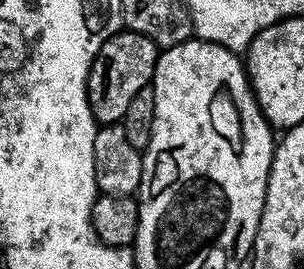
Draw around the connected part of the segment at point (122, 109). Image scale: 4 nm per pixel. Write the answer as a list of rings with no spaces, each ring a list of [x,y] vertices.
[[[121,31],[102,43],[88,72],[88,102],[97,123],[114,125],[123,122],[130,99],[150,84],[156,70],[157,56],[156,44],[146,39],[146,35]]]

